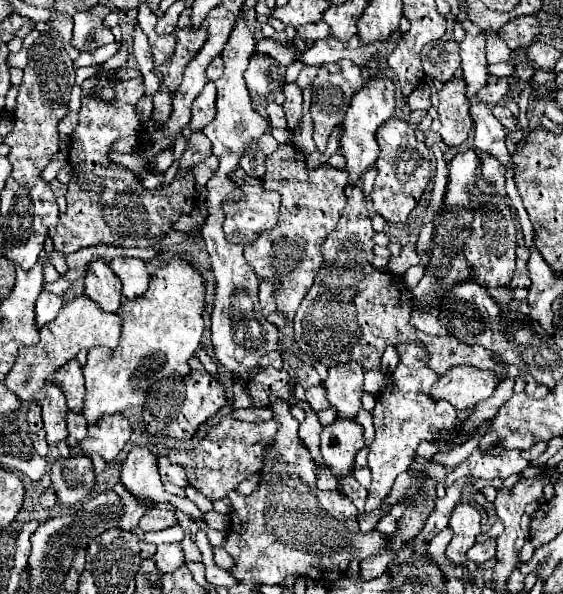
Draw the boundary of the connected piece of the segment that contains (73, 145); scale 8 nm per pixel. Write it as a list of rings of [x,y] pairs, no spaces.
[[[136,77],[116,83],[112,101],[104,101],[98,95],[88,95],[82,99],[80,121],[72,133],[68,149],[68,161],[72,167],[68,191],[72,191],[72,201],[68,203],[66,213],[60,213],[58,225],[48,231],[54,239],[54,249],[64,255],[100,243],[114,247],[154,247],[174,229],[174,223],[182,213],[192,211],[196,195],[192,179],[176,179],[170,185],[146,189],[138,175],[124,165],[112,163],[108,157],[112,143],[120,138],[138,137],[141,142],[145,141],[142,123],[136,115],[136,101],[142,95],[143,78]]]

